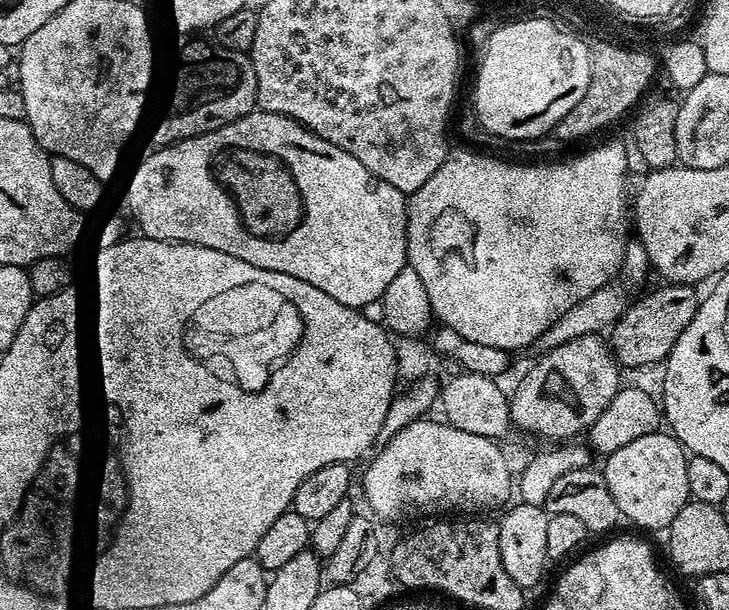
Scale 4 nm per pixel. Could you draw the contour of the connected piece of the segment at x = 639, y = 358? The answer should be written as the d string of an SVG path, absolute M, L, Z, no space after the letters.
M668 282L663 286L665 288L646 293L637 304L636 301L631 303L627 312L610 329L610 347L623 369L641 370L667 361L670 350L674 350L678 338L682 338L682 330L690 326L700 308L702 296L696 293L693 285Z

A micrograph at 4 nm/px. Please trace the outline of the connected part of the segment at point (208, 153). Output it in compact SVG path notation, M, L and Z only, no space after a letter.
M269 110L259 116L253 115L245 119L239 126L225 131L223 134L208 132L204 136L193 136L188 144L176 156L164 185L160 184L158 195L155 197L154 212L160 215L160 224L164 227L163 235L167 239L175 240L181 244L197 244L214 250L222 250L226 254L234 254L251 264L257 264L267 273L281 272L290 274L294 278L302 278L302 282L310 282L318 286L326 294L330 294L351 308L367 309L367 304L380 300L384 295L389 295L392 284L395 283L406 268L408 261L408 224L410 228L410 204L405 193L400 192L394 186L390 186L385 180L373 176L371 170L361 162L354 154L340 148L333 140L327 140L320 133L312 131L305 124L282 115L275 110Z

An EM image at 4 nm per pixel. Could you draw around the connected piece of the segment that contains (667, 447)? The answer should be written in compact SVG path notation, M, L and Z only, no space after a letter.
M664 430L646 434L645 437L637 438L622 449L608 454L604 460L605 464L602 464L602 471L606 478L606 486L610 486L610 494L614 494L614 502L618 502L621 517L625 521L633 520L640 528L666 530L670 522L674 522L678 510L682 510L682 506L690 499L690 478L687 477L689 459L689 453L684 445Z

